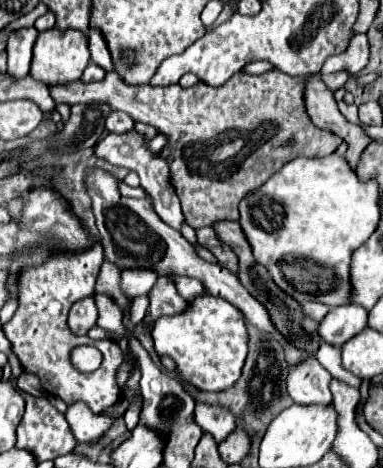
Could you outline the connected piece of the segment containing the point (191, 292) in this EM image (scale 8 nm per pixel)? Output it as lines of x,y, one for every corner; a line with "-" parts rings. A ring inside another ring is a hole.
175,276
173,278
175,288
179,294
183,294
183,298
193,298
195,294
205,294
203,284
195,278
187,278
187,276

